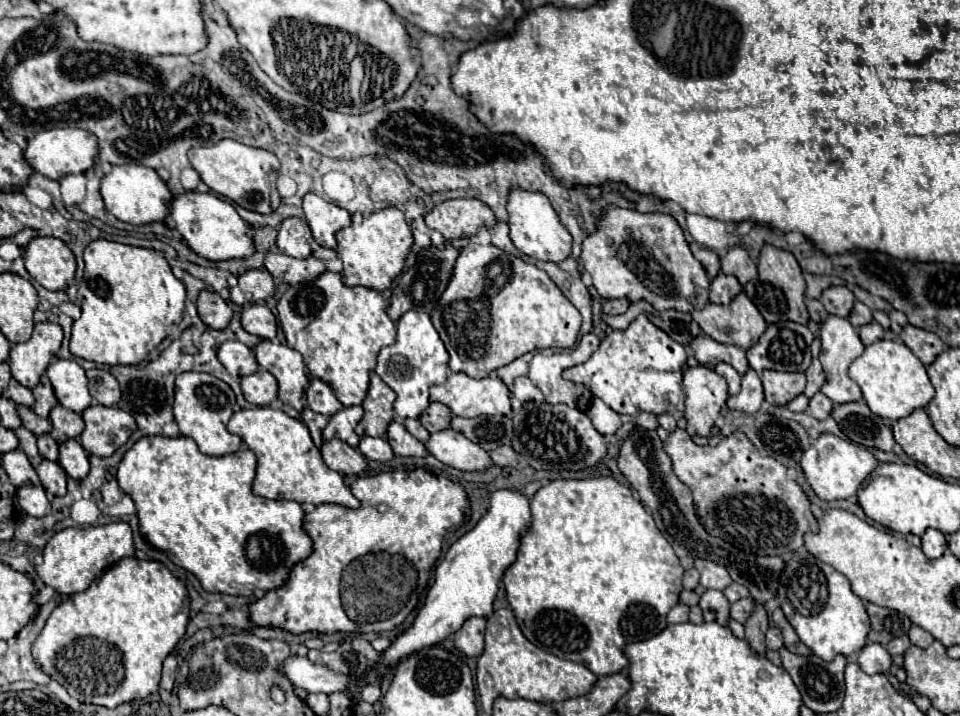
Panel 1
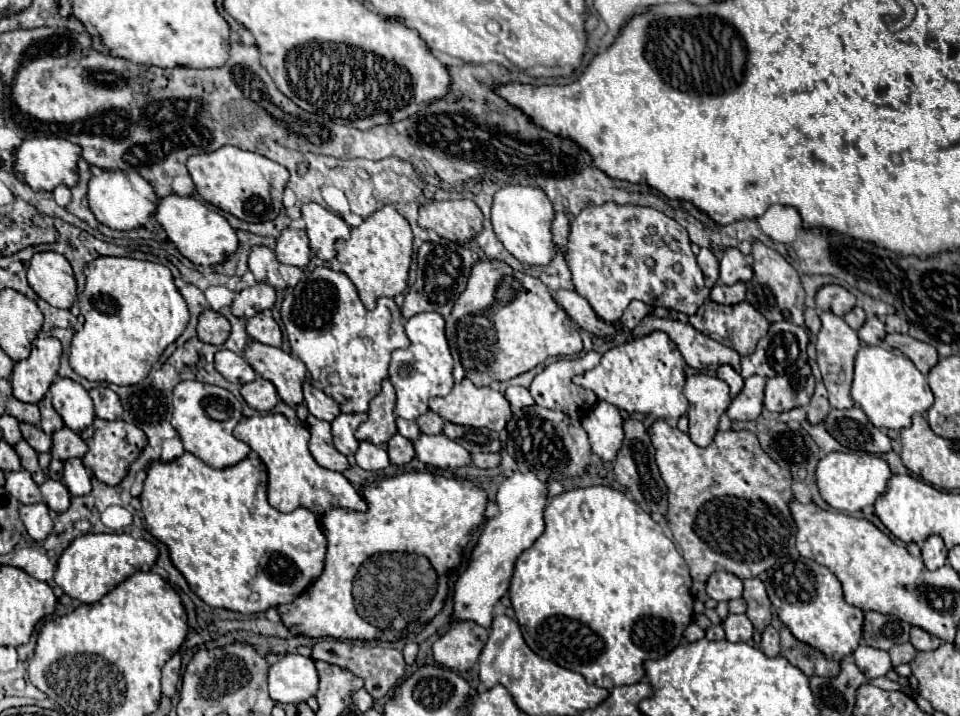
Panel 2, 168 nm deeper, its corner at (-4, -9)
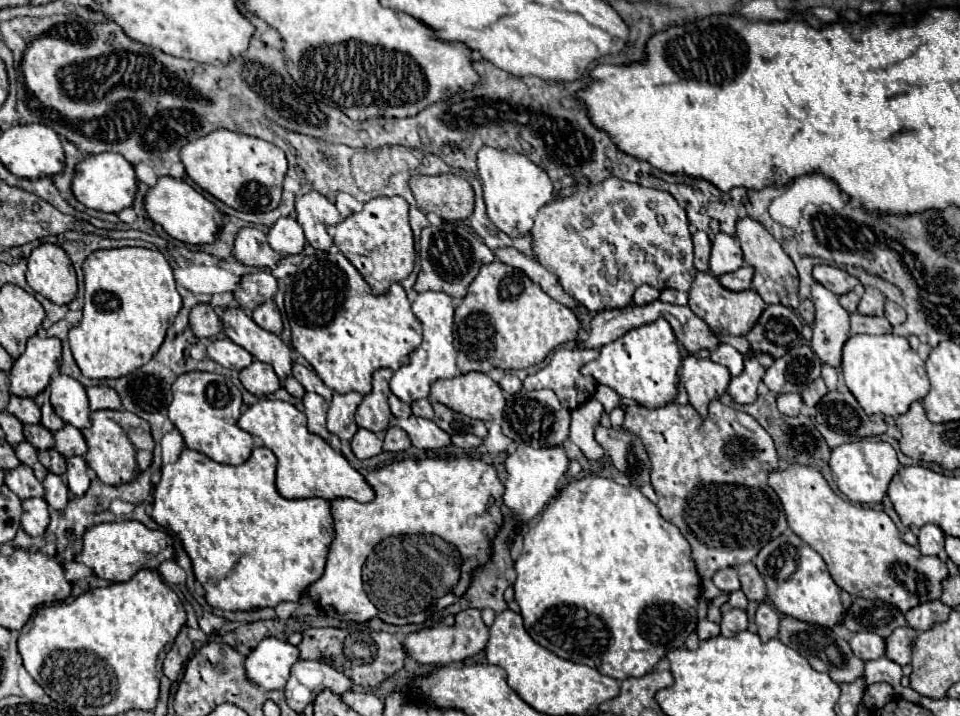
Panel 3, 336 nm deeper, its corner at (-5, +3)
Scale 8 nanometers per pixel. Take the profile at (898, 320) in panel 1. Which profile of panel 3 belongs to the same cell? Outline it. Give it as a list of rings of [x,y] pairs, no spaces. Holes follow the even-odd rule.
[[[891,300],[885,302],[885,318],[887,318],[893,326],[901,324],[901,322],[903,322],[903,316],[905,316],[905,312],[903,312],[903,308],[901,308],[899,304],[895,304],[895,302],[891,302]]]

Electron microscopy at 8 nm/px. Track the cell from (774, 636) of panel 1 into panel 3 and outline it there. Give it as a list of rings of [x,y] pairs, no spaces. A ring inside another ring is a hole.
[[[763,602],[759,608],[757,608],[757,614],[755,614],[755,624],[757,624],[757,634],[761,636],[763,642],[767,642],[769,638],[775,638],[777,636],[777,630],[779,630],[779,614],[777,610],[769,604],[769,602]]]

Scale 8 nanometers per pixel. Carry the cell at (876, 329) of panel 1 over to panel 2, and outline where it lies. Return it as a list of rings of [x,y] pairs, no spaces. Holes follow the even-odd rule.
[[[876,316],[868,318],[868,320],[864,322],[864,326],[858,330],[858,336],[860,336],[860,340],[862,340],[864,344],[868,344],[868,346],[878,346],[878,344],[882,344],[882,340],[886,338],[884,322],[882,322],[880,318],[876,318]]]

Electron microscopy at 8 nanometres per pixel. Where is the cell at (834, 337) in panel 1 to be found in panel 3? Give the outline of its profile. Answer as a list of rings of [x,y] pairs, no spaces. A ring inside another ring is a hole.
[[[819,282],[811,284],[811,300],[815,304],[811,348],[825,364],[839,366],[843,344],[849,338],[849,312]]]

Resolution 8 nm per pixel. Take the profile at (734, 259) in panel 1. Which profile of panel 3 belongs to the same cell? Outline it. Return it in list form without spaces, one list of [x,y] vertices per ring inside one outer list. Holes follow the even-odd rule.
[[[715,234],[711,242],[711,258],[709,258],[709,270],[715,276],[735,272],[743,266],[743,252],[739,250],[739,244],[729,234]]]

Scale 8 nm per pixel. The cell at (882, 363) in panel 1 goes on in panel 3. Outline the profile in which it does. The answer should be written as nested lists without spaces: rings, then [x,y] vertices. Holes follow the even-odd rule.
[[[897,334],[851,336],[843,346],[841,376],[865,414],[885,414],[893,418],[901,416],[909,410],[911,402],[923,400],[923,396],[929,392],[925,362],[909,346],[907,338]]]

